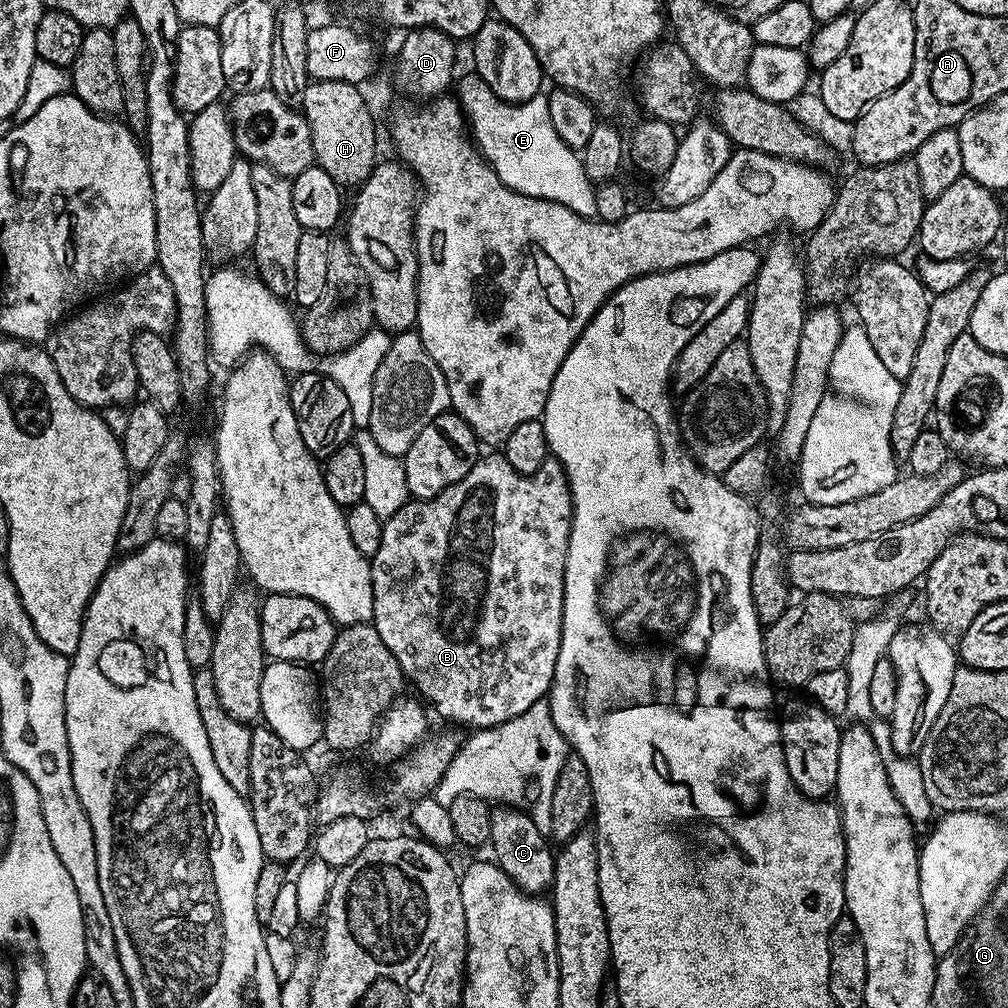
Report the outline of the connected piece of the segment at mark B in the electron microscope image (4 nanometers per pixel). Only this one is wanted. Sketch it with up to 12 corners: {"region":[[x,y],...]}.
{"region":[[502,454],[384,521],[371,623],[433,713],[552,687],[572,492]]}

